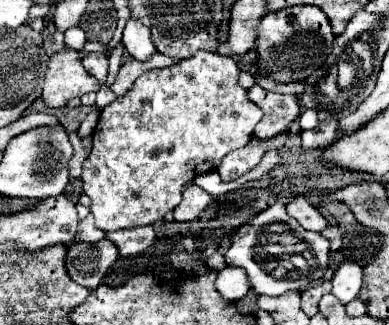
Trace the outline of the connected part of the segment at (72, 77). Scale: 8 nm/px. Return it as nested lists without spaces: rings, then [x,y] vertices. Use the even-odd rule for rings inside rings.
[[[62,47],[48,61],[40,99],[48,107],[64,107],[70,99],[98,89],[100,81],[84,71],[80,53],[70,47]]]

